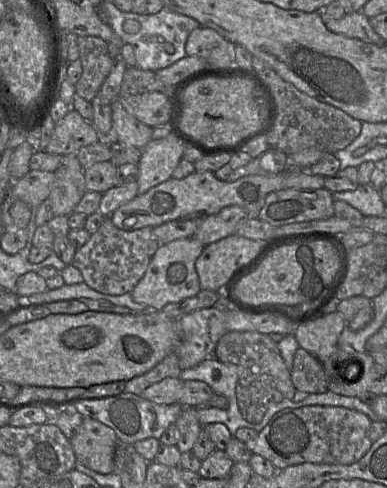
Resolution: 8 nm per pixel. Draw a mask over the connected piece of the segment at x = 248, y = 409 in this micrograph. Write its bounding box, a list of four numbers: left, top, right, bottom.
[214,331,296,422]

